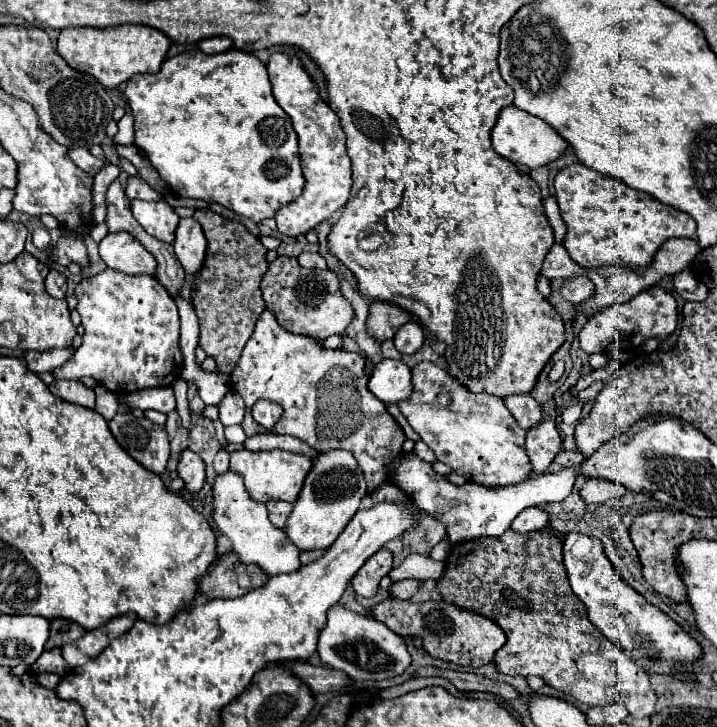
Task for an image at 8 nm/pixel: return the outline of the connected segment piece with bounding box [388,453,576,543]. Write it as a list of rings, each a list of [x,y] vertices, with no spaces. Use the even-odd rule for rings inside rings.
[[[414,453],[400,455],[388,467],[388,477],[400,491],[404,491],[410,499],[414,499],[424,513],[434,515],[438,521],[446,523],[450,543],[460,543],[460,541],[480,539],[480,537],[498,537],[506,533],[514,517],[526,507],[538,507],[544,503],[562,501],[572,491],[574,475],[576,469],[560,469],[558,473],[536,475],[518,485],[488,489],[478,483],[464,483],[462,487],[456,487],[446,477],[434,473],[430,463],[422,461]]]

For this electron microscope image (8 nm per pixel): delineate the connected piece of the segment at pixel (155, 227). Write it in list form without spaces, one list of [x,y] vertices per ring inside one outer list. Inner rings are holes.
[[[130,201],[130,211],[134,219],[146,229],[148,235],[172,243],[174,231],[178,227],[180,217],[174,213],[174,209],[166,201]]]

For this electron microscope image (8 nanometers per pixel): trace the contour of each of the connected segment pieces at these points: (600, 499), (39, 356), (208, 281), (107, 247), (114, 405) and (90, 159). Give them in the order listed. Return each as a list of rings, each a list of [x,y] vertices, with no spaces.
[[[588,477],[580,489],[580,497],[586,503],[606,503],[610,499],[618,499],[624,495],[624,487],[616,481],[602,479],[602,477]]]
[[[50,349],[44,353],[38,351],[28,351],[24,355],[28,369],[34,373],[44,373],[44,371],[54,371],[58,367],[62,367],[68,359],[72,357],[72,353],[68,349]]]
[[[196,209],[192,215],[208,239],[206,269],[196,277],[192,293],[194,309],[200,319],[200,347],[212,357],[220,373],[232,373],[238,357],[254,333],[254,325],[266,309],[260,293],[262,277],[268,269],[266,249],[238,221],[224,219],[210,209]]]
[[[108,233],[100,241],[100,259],[126,275],[154,275],[156,271],[154,257],[128,233]]]
[[[102,385],[97,386],[94,391],[96,394],[95,410],[101,414],[106,421],[110,421],[118,412],[118,396],[116,393],[112,393],[105,387],[102,387]]]
[[[72,147],[68,151],[68,157],[70,157],[72,163],[76,163],[80,169],[84,169],[90,175],[96,175],[98,169],[104,167],[104,161],[96,159],[88,149],[82,149],[82,147]]]

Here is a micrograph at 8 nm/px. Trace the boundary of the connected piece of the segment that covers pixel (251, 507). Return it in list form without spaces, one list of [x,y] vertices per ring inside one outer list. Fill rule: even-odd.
[[[234,471],[218,475],[216,483],[212,485],[212,493],[214,493],[214,523],[218,531],[232,541],[232,551],[238,555],[242,563],[258,565],[268,577],[274,577],[276,573],[294,573],[300,569],[298,549],[294,549],[294,543],[290,543],[290,539],[282,529],[274,527],[268,521],[266,505],[250,501],[246,487],[242,485],[242,477],[238,477]]]

